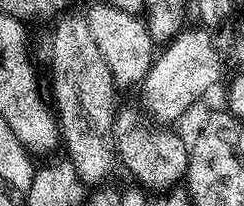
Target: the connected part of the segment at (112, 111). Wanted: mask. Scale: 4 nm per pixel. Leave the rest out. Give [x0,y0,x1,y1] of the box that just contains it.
[49,16,119,188]

